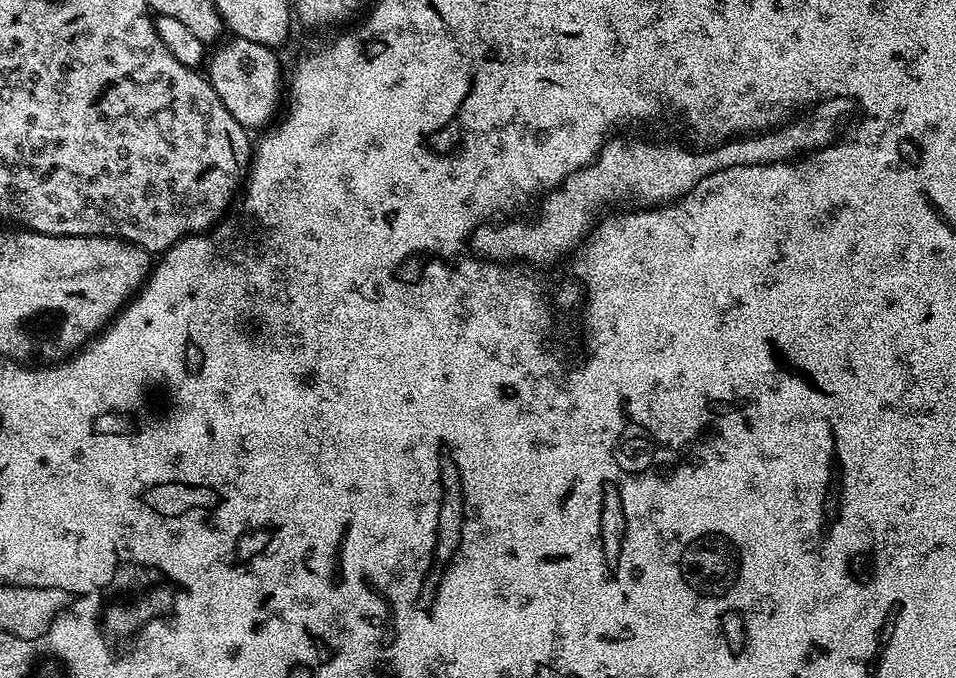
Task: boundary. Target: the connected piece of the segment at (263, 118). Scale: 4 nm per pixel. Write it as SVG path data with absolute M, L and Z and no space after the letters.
M232 36L217 43L207 57L206 75L210 86L214 86L214 94L222 98L222 106L226 106L230 114L234 114L243 128L255 130L271 125L277 115L276 107L279 104L281 107L282 80L280 84L280 60L276 54L264 44L250 42L241 36Z

